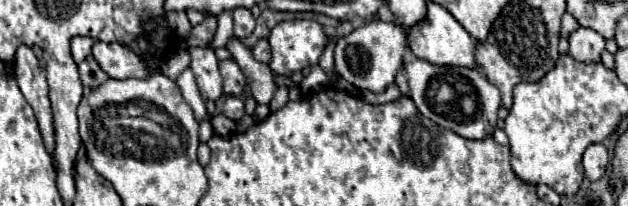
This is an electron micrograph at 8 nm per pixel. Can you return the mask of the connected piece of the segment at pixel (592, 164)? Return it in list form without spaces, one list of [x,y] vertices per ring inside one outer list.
[[[592,143],[586,147],[582,155],[582,165],[584,165],[584,177],[588,181],[598,181],[608,167],[608,151],[602,143]]]

